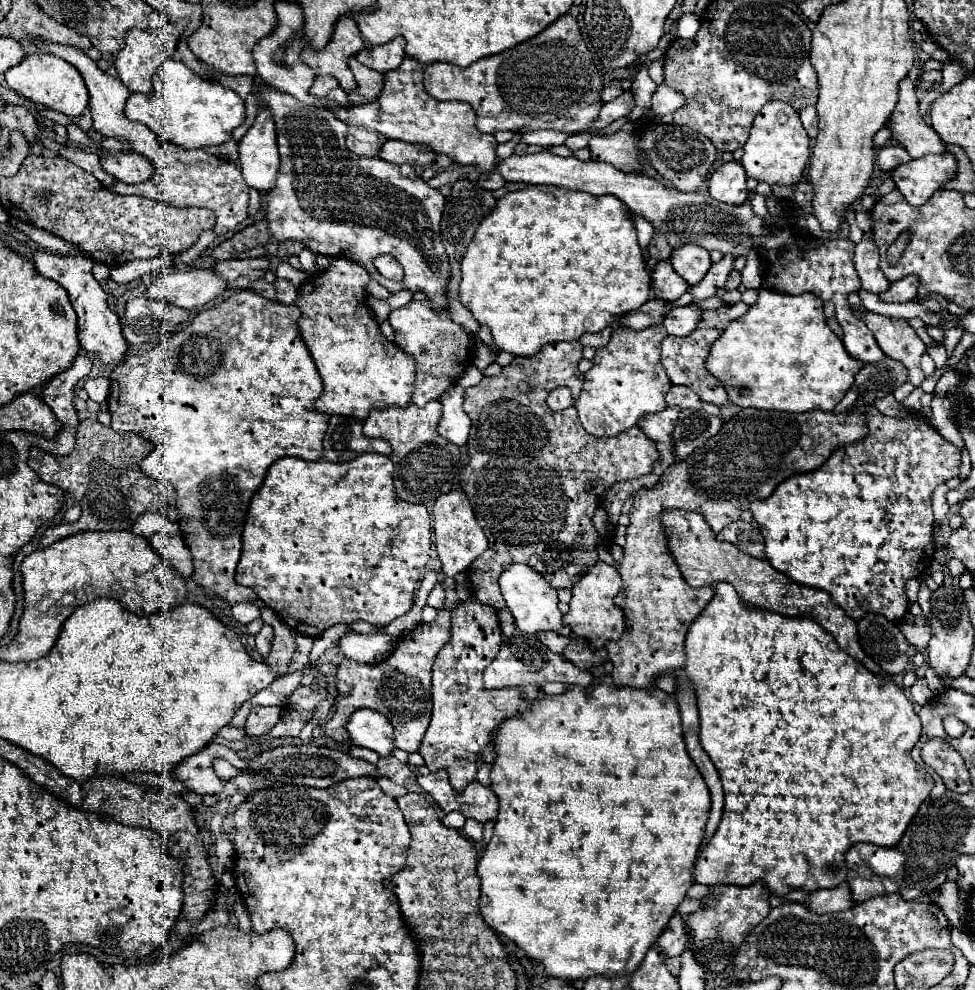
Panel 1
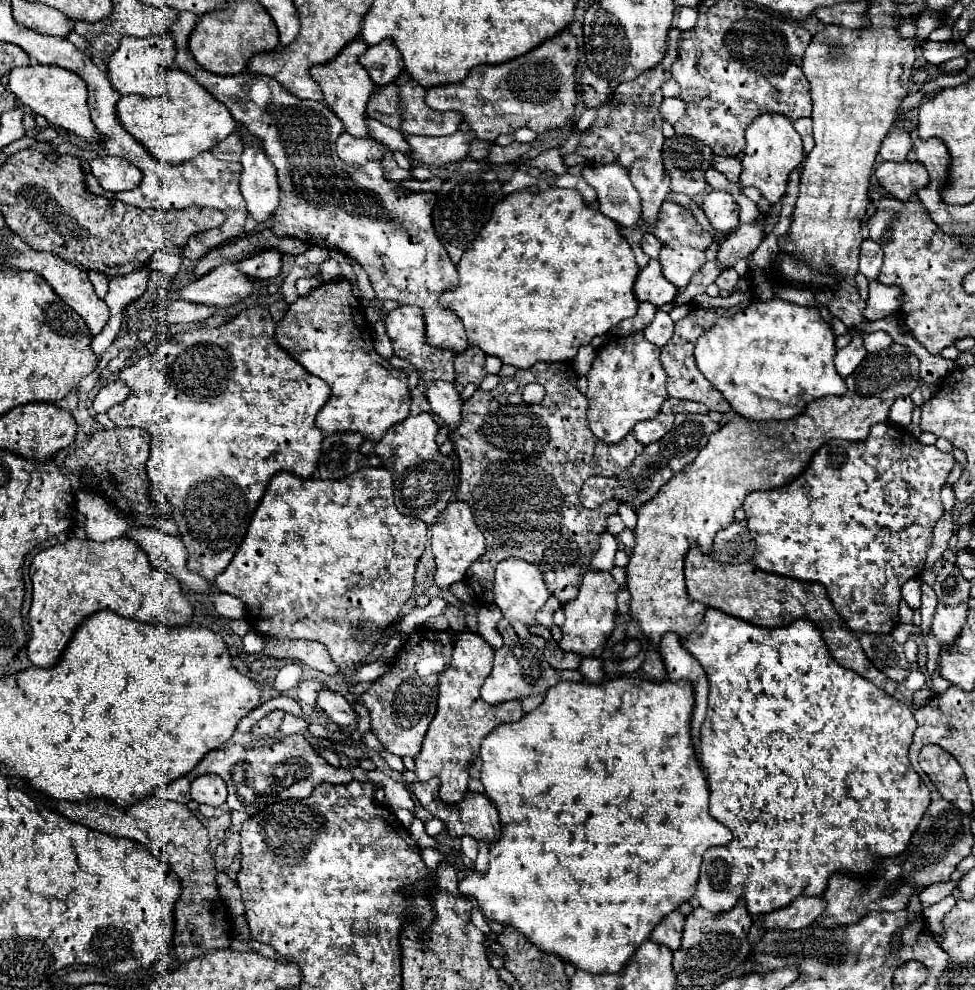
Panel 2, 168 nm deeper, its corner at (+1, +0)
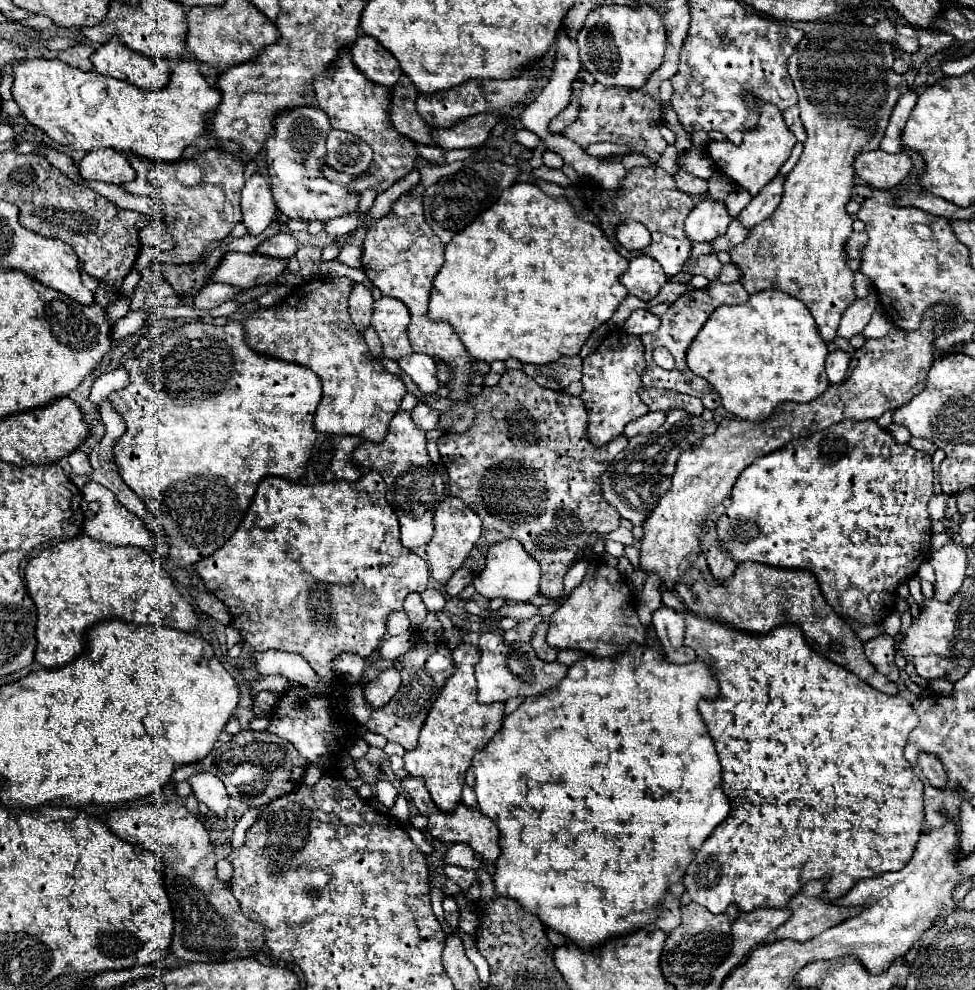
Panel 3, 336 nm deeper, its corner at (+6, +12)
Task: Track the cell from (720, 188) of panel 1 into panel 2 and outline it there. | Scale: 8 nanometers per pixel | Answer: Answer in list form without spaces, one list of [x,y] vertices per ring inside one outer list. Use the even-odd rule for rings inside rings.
[[[712,189],[712,191],[704,197],[702,209],[704,209],[704,213],[708,215],[710,223],[714,225],[714,229],[716,229],[718,233],[732,231],[734,227],[740,225],[740,223],[738,223],[740,207],[738,207],[738,203],[734,201],[732,193],[722,193],[720,189]]]

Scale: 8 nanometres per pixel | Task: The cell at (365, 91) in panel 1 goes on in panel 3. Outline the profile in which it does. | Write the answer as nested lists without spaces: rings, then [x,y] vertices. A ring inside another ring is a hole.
[[[401,79],[393,89],[393,107],[391,107],[391,123],[397,129],[397,133],[409,137],[413,143],[421,145],[433,145],[431,127],[419,117],[415,111],[417,101],[417,89],[409,79]]]

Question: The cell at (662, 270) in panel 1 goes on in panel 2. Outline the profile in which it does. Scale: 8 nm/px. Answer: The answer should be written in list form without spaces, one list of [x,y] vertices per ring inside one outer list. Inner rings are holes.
[[[652,259],[638,275],[634,285],[634,295],[638,301],[650,301],[656,307],[662,307],[666,303],[672,303],[678,289],[666,281],[666,277],[660,271],[660,265],[656,259]]]

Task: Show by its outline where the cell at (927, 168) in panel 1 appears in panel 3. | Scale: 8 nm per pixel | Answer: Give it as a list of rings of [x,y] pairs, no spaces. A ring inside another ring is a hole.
[[[877,149],[877,151],[861,153],[853,161],[855,175],[875,189],[891,189],[899,185],[909,175],[911,167],[913,161],[907,151],[891,155]]]

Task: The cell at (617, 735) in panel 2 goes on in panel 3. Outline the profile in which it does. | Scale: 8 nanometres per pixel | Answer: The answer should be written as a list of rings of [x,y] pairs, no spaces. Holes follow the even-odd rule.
[[[629,643],[629,649],[615,657],[599,659],[587,655],[579,659],[573,667],[569,667],[565,681],[537,697],[525,699],[511,715],[507,715],[503,719],[501,731],[489,741],[485,749],[473,757],[479,811],[485,817],[495,817],[495,825],[499,827],[501,857],[497,859],[497,869],[493,875],[497,891],[517,899],[527,911],[535,913],[543,925],[559,931],[581,949],[591,949],[615,935],[629,933],[631,929],[643,927],[649,921],[653,923],[657,917],[655,907],[663,901],[669,885],[683,879],[687,865],[695,857],[695,851],[701,849],[703,841],[729,815],[729,799],[721,789],[721,765],[715,753],[715,745],[707,733],[705,723],[701,721],[701,715],[697,713],[697,703],[701,699],[713,701],[717,697],[717,691],[717,679],[703,661],[677,665],[669,663],[657,649]]]

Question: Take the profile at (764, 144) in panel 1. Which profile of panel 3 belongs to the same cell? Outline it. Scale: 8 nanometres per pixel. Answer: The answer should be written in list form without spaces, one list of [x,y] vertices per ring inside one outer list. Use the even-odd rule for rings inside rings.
[[[755,103],[755,107],[757,107],[757,111],[761,115],[759,125],[757,125],[757,129],[745,133],[741,145],[733,145],[731,141],[709,141],[707,147],[705,147],[705,151],[713,159],[715,167],[725,177],[729,177],[733,183],[747,189],[751,195],[761,191],[779,173],[781,165],[789,159],[789,155],[793,151],[793,145],[797,143],[793,133],[787,129],[781,111],[775,105]]]

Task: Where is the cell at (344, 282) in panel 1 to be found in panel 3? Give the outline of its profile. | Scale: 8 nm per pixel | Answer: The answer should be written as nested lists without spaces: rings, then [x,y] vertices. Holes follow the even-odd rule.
[[[347,277],[313,279],[303,283],[293,297],[279,307],[261,307],[241,319],[245,343],[259,355],[309,367],[323,385],[323,399],[315,413],[315,431],[329,435],[357,435],[371,443],[385,439],[389,421],[405,397],[401,377],[383,369],[369,353],[367,343],[355,331],[347,313],[353,281]]]

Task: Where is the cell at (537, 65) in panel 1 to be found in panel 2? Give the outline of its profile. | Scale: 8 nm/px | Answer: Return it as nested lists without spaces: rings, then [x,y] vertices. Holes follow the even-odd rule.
[[[568,29],[560,31],[556,37],[546,39],[534,51],[528,51],[512,61],[500,65],[478,65],[474,67],[468,77],[460,83],[448,83],[438,87],[426,89],[426,105],[436,111],[458,111],[462,113],[464,121],[474,129],[478,139],[494,141],[502,133],[514,133],[516,129],[528,127],[538,135],[558,129],[572,129],[572,115],[578,101],[576,89],[576,63],[578,63],[578,43],[574,33]]]

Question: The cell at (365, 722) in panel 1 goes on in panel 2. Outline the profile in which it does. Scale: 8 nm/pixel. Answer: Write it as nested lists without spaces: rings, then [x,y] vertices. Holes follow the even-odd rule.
[[[322,689],[318,699],[316,699],[316,705],[322,707],[328,717],[340,727],[340,729],[348,729],[350,725],[358,725],[358,713],[352,709],[352,705],[338,693],[330,691],[330,689]]]

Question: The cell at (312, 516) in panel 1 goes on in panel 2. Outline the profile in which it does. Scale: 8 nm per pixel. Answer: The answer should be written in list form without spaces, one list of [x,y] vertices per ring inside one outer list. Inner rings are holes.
[[[382,467],[358,469],[354,477],[344,477],[342,481],[276,473],[258,503],[234,561],[216,579],[218,589],[246,603],[248,623],[260,635],[320,641],[338,667],[366,661],[380,635],[360,643],[352,639],[350,627],[380,631],[396,623],[402,605],[412,595],[416,563],[426,547],[428,525],[416,517],[402,515],[394,505],[392,493],[392,475]]]

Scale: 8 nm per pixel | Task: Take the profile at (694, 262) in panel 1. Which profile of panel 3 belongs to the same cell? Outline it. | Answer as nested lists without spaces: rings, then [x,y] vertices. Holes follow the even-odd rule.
[[[633,167],[629,171],[629,175],[625,175],[625,179],[619,185],[619,193],[613,197],[607,197],[607,193],[603,191],[599,181],[593,179],[579,179],[577,187],[581,191],[581,197],[585,201],[585,207],[597,217],[599,227],[607,233],[607,239],[615,245],[615,227],[623,221],[623,219],[635,219],[641,221],[649,233],[651,233],[651,243],[641,251],[649,257],[653,257],[655,261],[659,261],[659,265],[663,267],[667,277],[677,275],[683,269],[683,263],[689,257],[691,251],[691,243],[683,231],[683,221],[685,217],[691,213],[693,199],[691,195],[675,189],[675,179],[671,175],[667,175],[661,167],[655,169],[647,169],[647,167]]]

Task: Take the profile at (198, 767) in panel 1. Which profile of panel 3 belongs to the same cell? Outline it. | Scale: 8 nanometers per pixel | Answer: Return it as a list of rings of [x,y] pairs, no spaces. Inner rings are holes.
[[[199,773],[189,779],[193,787],[193,795],[199,799],[199,803],[207,805],[217,817],[225,815],[229,809],[229,795],[225,785],[211,773]]]

